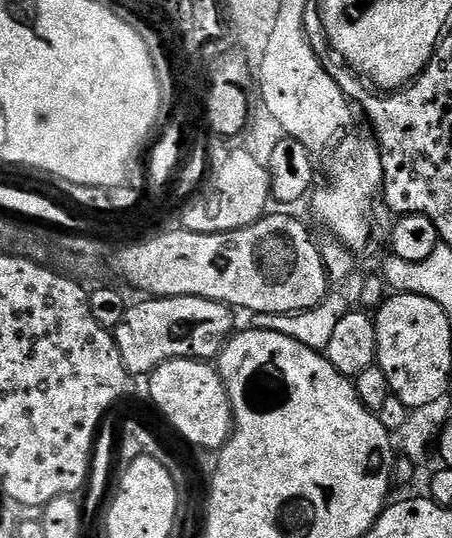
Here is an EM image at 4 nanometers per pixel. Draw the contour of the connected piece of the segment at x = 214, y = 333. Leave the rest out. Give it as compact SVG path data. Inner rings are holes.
M181 296L180 298L152 298L148 297L147 302L139 302L136 304L128 305L125 312L125 320L121 320L121 324L117 329L113 331L115 336L115 343L117 348L121 352L121 360L125 364L128 375L135 376L135 374L143 374L143 376L150 375L152 370L157 369L163 362L166 362L168 358L197 358L200 360L215 360L218 359L220 352L223 350L223 346L226 344L228 338L231 337L233 331L236 329L235 322L231 319L233 315L232 307L227 306L224 302L214 302L208 298L194 298L193 296Z

